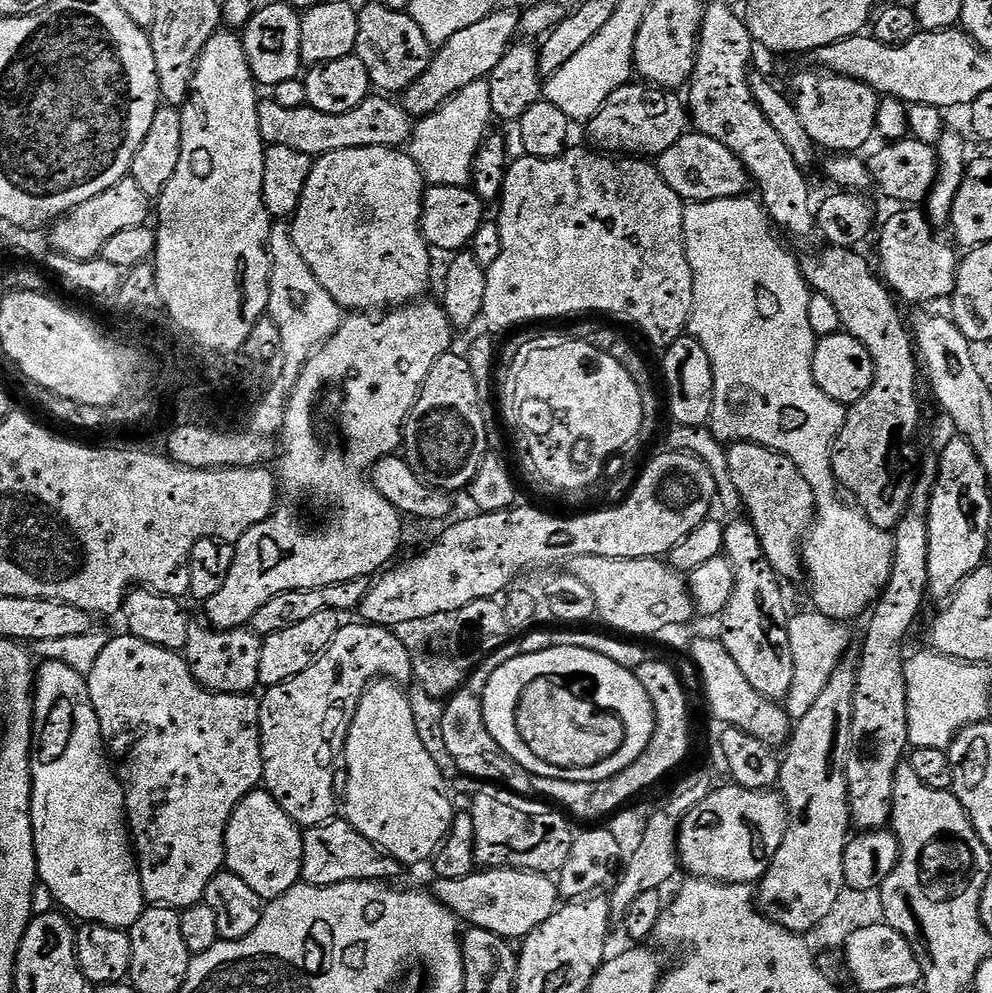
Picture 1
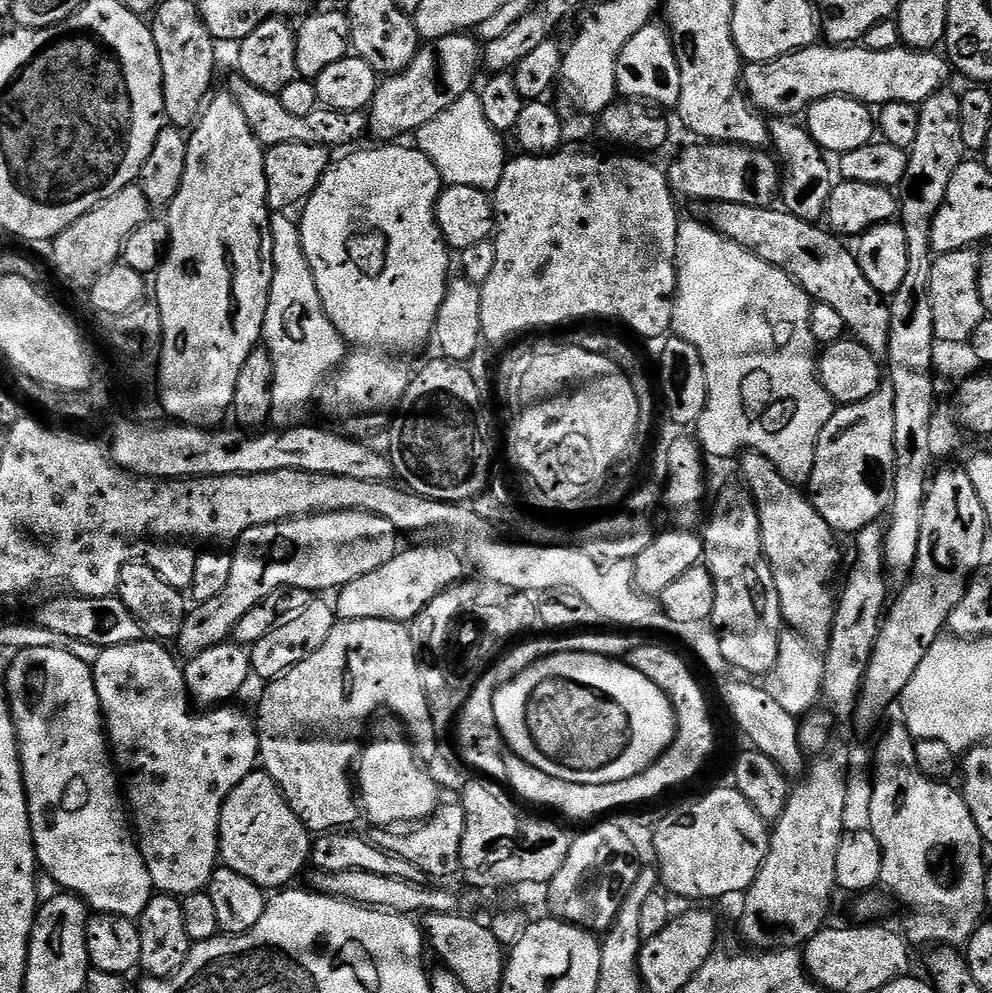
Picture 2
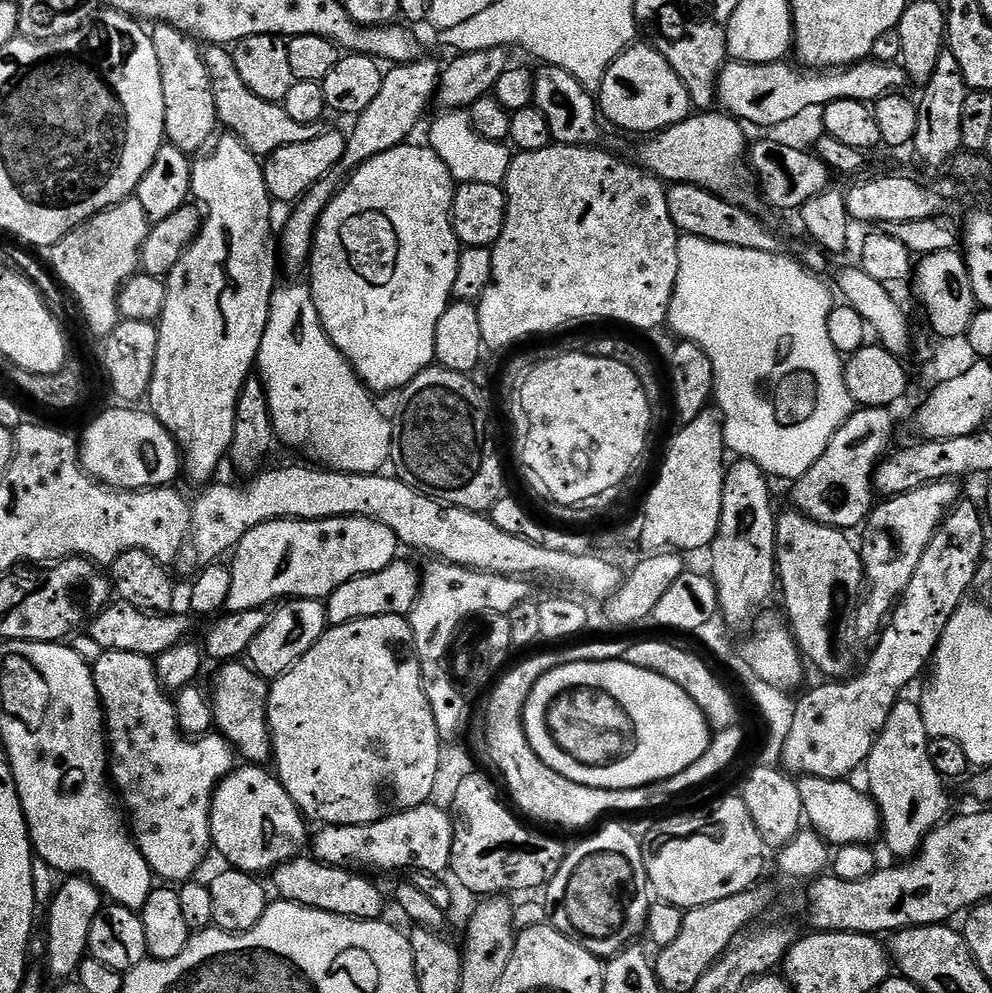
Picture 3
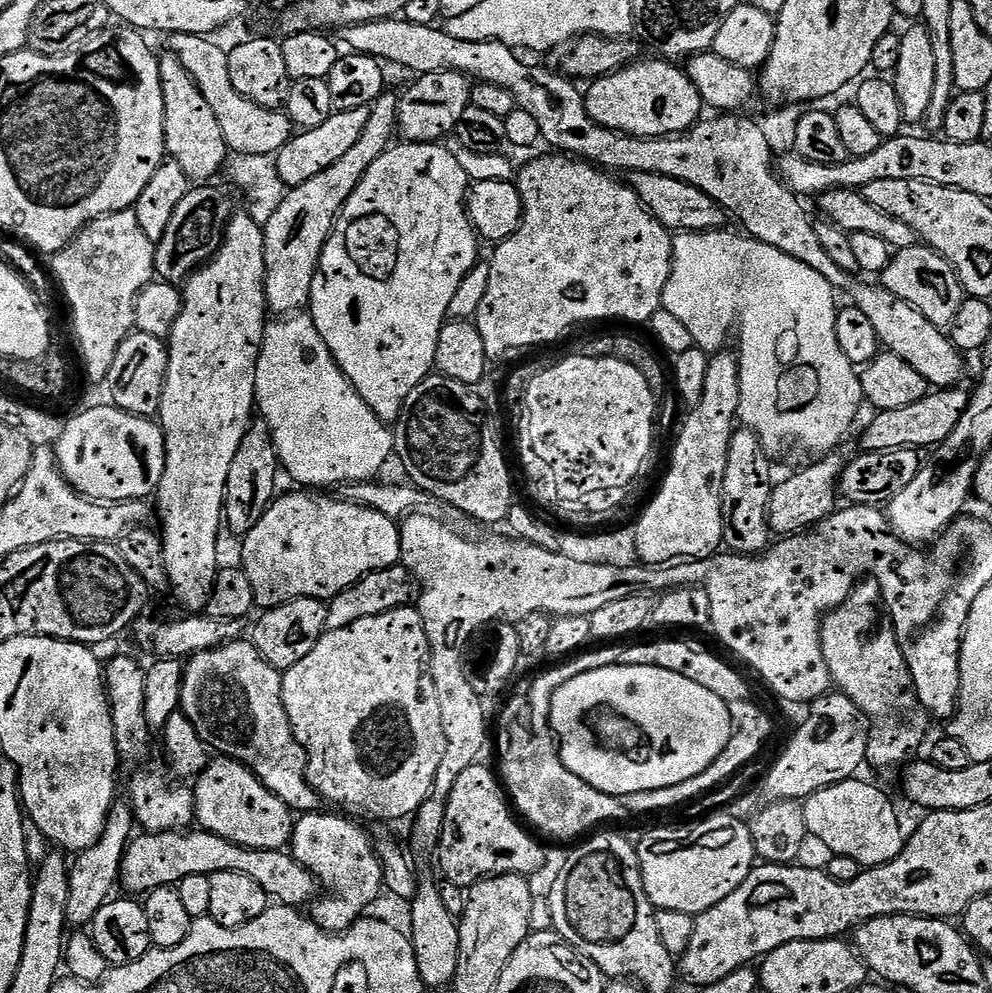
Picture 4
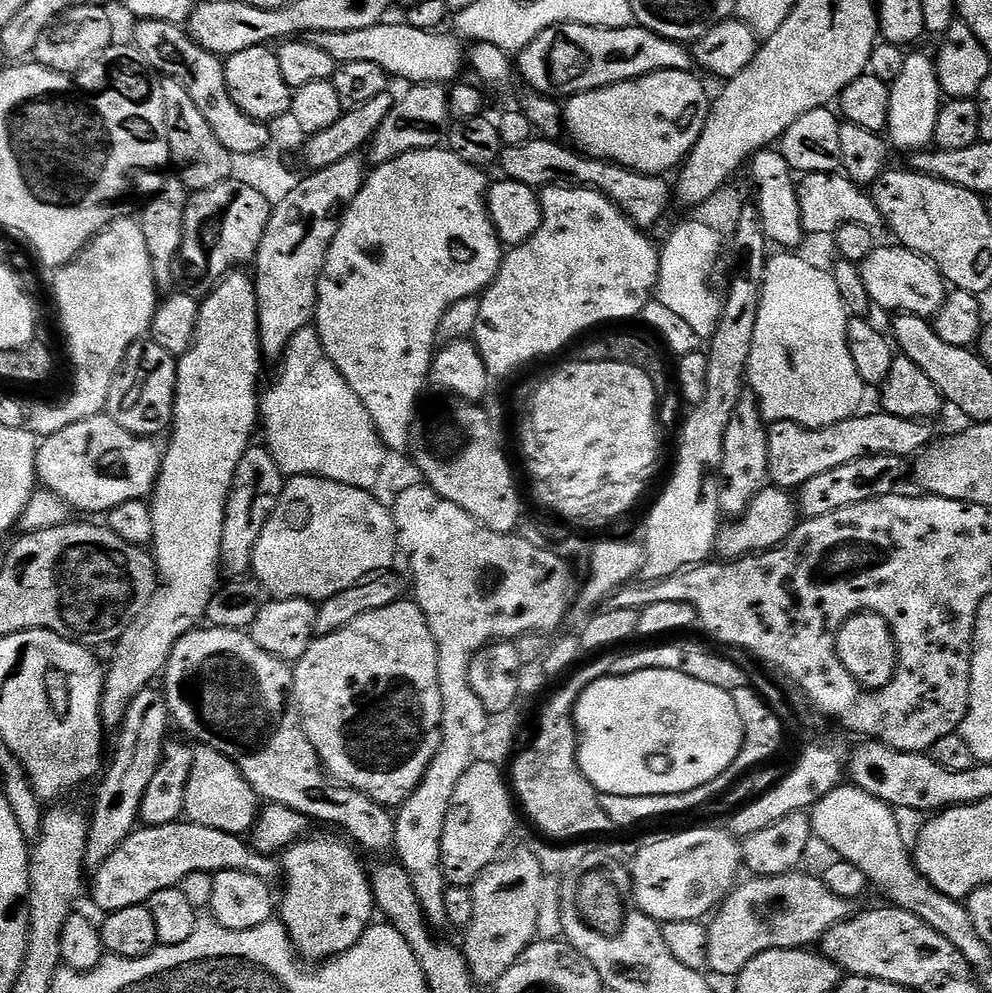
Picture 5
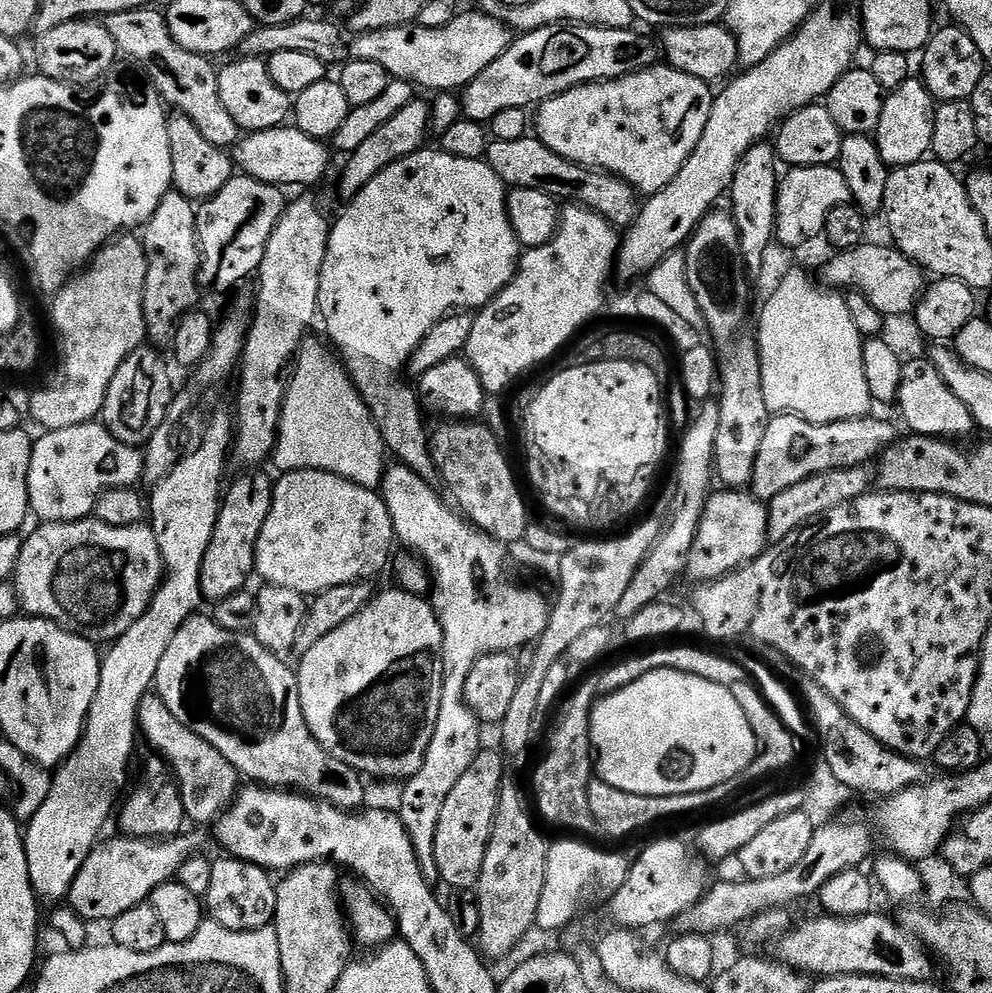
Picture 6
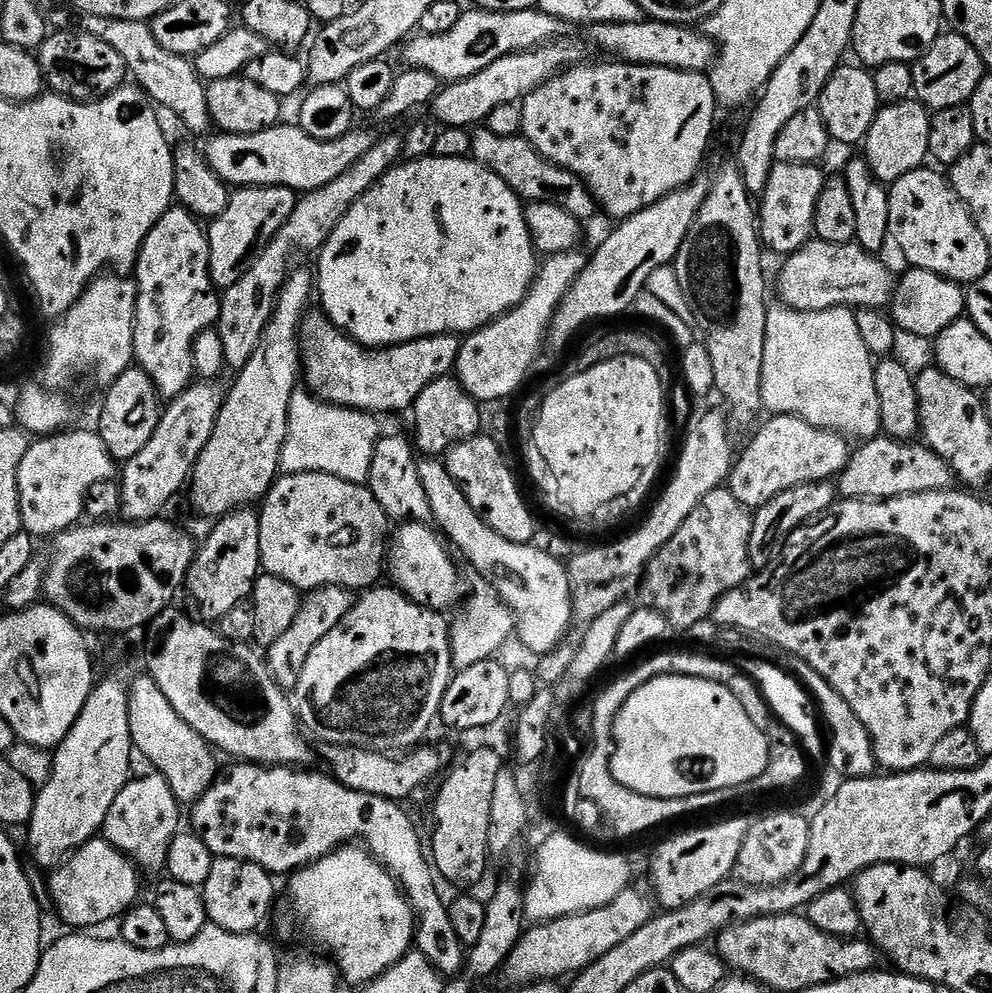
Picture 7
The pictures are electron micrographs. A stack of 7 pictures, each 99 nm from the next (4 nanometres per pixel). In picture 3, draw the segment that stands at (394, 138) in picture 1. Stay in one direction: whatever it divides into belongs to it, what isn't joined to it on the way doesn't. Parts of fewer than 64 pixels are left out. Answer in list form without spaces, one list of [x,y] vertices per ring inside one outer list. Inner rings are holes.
[[[208,46],[202,52],[206,66],[212,75],[212,91],[216,94],[216,118],[224,124],[229,133],[237,136],[257,158],[267,158],[274,150],[282,146],[294,146],[294,142],[310,142],[310,138],[318,138],[322,131],[320,124],[303,124],[294,122],[290,114],[286,114],[283,103],[266,102],[266,98],[258,98],[242,82],[242,74],[238,74],[238,66],[234,66],[231,51],[224,46]]]

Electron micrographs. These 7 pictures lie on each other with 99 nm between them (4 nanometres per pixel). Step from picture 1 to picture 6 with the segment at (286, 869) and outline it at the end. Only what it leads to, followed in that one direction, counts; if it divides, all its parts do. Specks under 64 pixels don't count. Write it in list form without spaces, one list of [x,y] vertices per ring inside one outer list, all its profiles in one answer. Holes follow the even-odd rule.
[[[149,694],[142,698],[138,706],[136,719],[138,732],[141,737],[148,739],[148,744],[157,752],[159,759],[170,769],[176,788],[182,798],[185,817],[196,824],[211,825],[227,808],[232,807],[238,791],[238,773],[210,742],[198,738],[190,726],[182,726],[174,714],[170,714],[170,706],[162,702],[162,698]]]

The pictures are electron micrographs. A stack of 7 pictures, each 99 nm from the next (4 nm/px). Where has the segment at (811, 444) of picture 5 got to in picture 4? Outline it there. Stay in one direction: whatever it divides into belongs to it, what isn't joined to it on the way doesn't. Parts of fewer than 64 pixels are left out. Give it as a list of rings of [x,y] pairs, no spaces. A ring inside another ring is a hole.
[[[957,386],[943,390],[932,390],[929,391],[927,396],[923,396],[921,400],[914,402],[914,406],[902,406],[902,410],[877,411],[875,413],[876,417],[869,422],[868,429],[864,432],[863,451],[882,452],[894,451],[899,448],[935,449],[937,444],[941,444],[948,437],[950,430],[954,430],[954,426],[958,426],[958,418],[962,418],[962,412],[966,410],[970,396],[967,391],[964,393],[962,389],[963,387]]]

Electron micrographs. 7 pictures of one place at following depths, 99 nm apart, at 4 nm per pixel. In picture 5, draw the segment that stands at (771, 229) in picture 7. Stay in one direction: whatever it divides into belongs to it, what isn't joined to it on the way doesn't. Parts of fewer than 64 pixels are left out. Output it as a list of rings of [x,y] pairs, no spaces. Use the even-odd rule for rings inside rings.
[[[810,172],[799,181],[796,189],[800,218],[805,233],[831,237],[844,224],[860,224],[873,230],[881,227],[880,211],[871,195],[849,176],[840,172]]]

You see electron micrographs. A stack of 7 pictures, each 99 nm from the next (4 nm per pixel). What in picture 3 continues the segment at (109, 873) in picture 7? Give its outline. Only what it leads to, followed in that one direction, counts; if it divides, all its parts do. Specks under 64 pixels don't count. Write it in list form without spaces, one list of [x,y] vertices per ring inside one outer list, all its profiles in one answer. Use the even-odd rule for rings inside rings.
[[[308,854],[279,864],[271,873],[271,887],[281,900],[289,900],[314,910],[338,914],[342,918],[355,920],[378,920],[384,912],[384,892],[371,880],[371,875],[338,864],[326,864]]]

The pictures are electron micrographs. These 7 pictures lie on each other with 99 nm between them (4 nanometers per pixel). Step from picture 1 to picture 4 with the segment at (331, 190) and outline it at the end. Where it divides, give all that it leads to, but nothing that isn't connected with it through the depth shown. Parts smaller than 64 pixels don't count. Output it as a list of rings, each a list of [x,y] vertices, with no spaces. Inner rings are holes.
[[[396,142],[386,149],[382,158],[378,158],[378,162],[374,162],[370,166],[370,170],[366,170],[366,174],[362,178],[362,182],[358,182],[354,194],[350,194],[346,206],[340,209],[340,217],[332,227],[330,238],[322,250],[320,265],[314,274],[314,286],[308,299],[314,326],[318,326],[318,334],[322,334],[322,342],[326,342],[334,362],[338,362],[342,374],[346,374],[346,378],[352,383],[354,390],[362,398],[362,402],[366,402],[366,406],[370,406],[370,410],[374,410],[377,418],[389,426],[395,425],[396,419],[400,417],[402,406],[406,402],[406,398],[410,398],[414,386],[418,386],[425,378],[433,375],[436,367],[438,334],[446,322],[450,302],[458,290],[458,285],[462,283],[462,278],[466,278],[466,274],[470,274],[470,270],[481,259],[480,247],[482,244],[468,217],[470,181],[466,170],[462,170],[455,151],[451,147],[443,148],[444,146],[440,142],[434,144]]]

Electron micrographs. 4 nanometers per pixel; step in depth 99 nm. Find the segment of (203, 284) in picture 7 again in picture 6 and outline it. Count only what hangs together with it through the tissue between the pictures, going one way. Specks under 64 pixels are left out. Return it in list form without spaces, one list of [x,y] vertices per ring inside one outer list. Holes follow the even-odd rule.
[[[169,190],[158,202],[158,210],[143,225],[144,253],[148,255],[146,266],[146,290],[144,291],[144,321],[148,327],[147,339],[153,345],[167,345],[183,316],[197,307],[196,299],[202,296],[196,283],[200,273],[200,243],[196,233],[196,209],[193,201],[180,192]]]

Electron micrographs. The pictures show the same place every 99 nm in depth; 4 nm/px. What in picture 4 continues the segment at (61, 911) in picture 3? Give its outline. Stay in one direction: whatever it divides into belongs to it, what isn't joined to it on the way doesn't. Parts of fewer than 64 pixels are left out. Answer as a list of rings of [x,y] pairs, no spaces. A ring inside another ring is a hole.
[[[113,803],[111,810],[108,811],[106,826],[102,830],[98,842],[94,842],[94,846],[90,846],[86,851],[79,853],[71,861],[68,869],[70,892],[66,898],[66,918],[69,925],[91,925],[94,914],[98,914],[101,906],[107,904],[110,897],[115,893],[112,891],[118,888],[124,851],[128,849],[128,845],[133,839],[134,831],[132,832],[132,828],[137,827],[136,818],[132,814],[131,803],[120,803]]]

